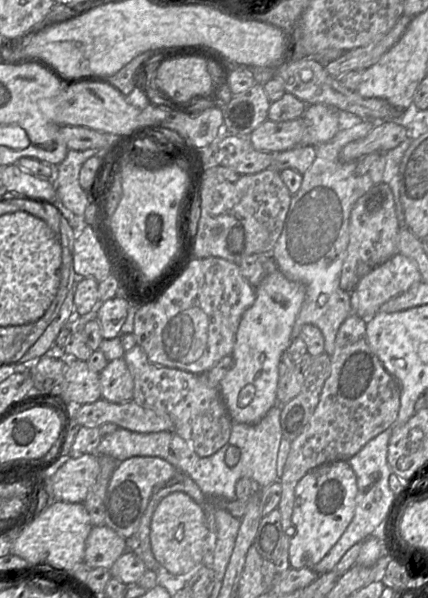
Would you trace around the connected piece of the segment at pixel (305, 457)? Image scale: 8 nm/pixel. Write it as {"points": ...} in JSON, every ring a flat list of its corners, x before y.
{"points":[[351,314,340,326,334,353,331,356,331,373,324,383,319,403,305,430,291,442,283,474,279,510,282,528,286,535,283,546,273,561,277,573,290,569,289,534,298,482,311,470,341,460,348,461,371,439,392,426,400,409,400,386,385,369,383,363,371,349,367,338,367,319]]}

